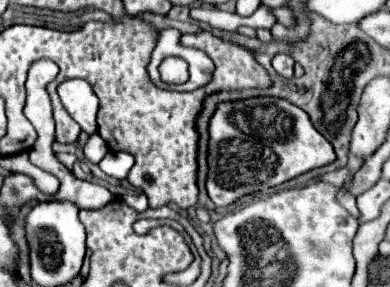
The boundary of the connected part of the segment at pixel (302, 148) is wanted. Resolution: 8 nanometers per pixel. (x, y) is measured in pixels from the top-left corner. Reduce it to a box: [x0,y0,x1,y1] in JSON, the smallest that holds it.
[208,98,336,208]

